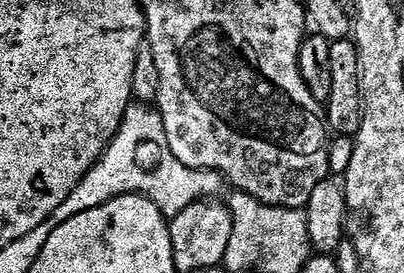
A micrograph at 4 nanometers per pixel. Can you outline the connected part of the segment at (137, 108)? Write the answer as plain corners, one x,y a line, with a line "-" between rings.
131,101
124,109
124,117
108,145
102,150
101,157
95,161
80,177
76,189
36,225
36,235
40,235
40,243
44,243
48,233
56,229
68,217
76,217
76,213
84,213
84,209
96,209
104,201
121,195
142,195
152,200
156,209
167,217
180,213
189,203
195,202
202,191
203,172
196,167
184,165
172,149
168,149
168,137
164,137
164,125
158,110
145,102

